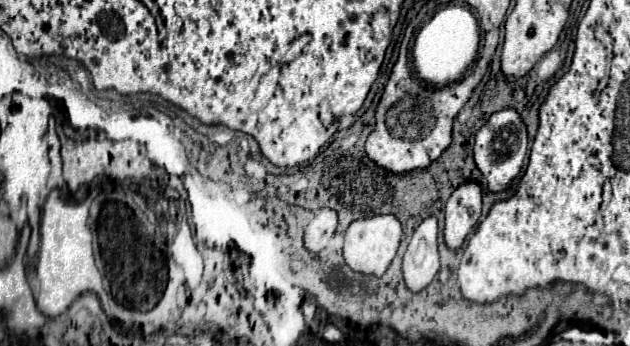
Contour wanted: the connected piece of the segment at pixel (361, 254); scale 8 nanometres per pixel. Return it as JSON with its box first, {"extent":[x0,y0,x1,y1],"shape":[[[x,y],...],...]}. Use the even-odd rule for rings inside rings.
{"extent":[344,215,402,277],"shape":[[[376,215],[372,219],[354,221],[354,223],[350,223],[350,227],[346,231],[344,261],[354,273],[382,277],[398,251],[400,237],[402,237],[402,227],[394,215]]]}

